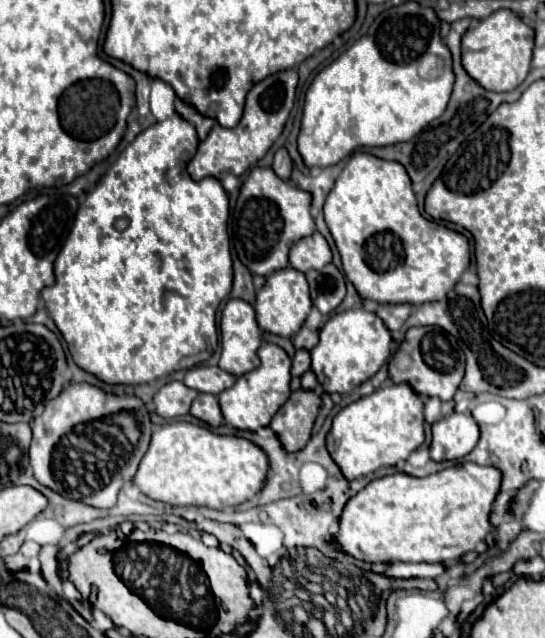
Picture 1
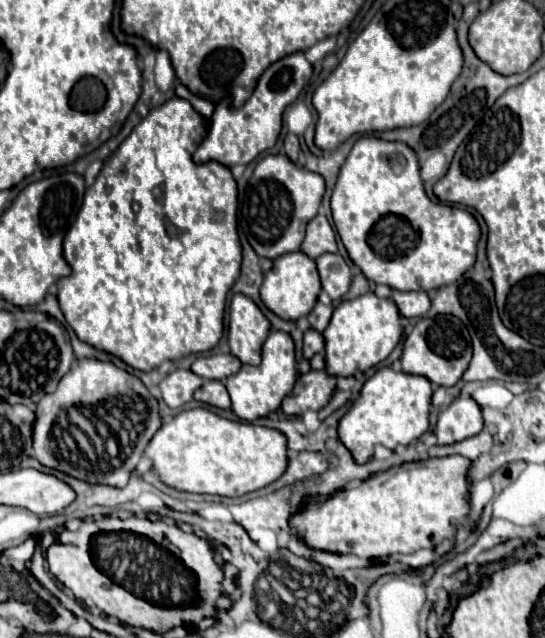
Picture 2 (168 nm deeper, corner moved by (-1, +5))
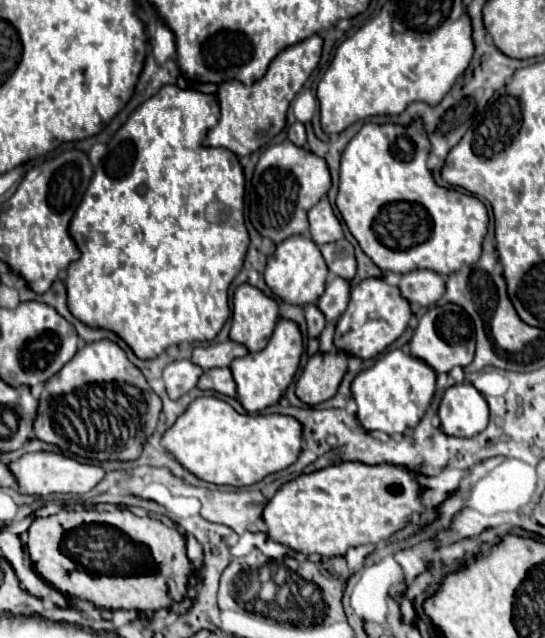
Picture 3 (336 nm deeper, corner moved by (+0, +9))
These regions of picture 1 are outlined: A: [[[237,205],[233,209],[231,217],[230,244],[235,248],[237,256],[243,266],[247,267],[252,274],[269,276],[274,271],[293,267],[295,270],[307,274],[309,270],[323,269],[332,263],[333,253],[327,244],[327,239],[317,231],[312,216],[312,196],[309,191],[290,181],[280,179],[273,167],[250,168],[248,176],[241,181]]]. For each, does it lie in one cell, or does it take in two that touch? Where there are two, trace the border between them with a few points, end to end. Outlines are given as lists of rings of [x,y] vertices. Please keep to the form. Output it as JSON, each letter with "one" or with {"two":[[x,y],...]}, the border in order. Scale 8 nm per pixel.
{"A":{"two":[[316,230],[301,238],[290,248],[287,256],[290,265]]}}

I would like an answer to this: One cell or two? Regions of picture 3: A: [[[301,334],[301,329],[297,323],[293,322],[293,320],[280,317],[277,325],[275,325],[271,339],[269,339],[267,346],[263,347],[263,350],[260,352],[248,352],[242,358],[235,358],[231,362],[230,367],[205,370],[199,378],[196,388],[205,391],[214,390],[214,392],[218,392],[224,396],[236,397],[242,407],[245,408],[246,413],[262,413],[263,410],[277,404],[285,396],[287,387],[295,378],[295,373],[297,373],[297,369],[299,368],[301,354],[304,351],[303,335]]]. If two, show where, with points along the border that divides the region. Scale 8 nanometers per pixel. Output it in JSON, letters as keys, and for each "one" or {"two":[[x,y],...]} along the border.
{"A":{"two":[[230,367],[235,382],[236,396]]}}

